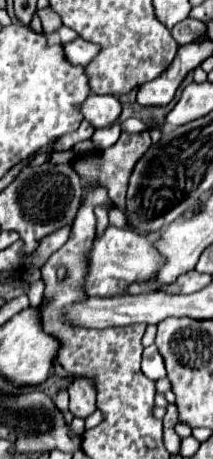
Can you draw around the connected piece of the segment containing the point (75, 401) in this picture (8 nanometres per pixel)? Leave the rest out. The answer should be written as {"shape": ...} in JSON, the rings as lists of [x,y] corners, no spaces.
{"shape":[[[77,379],[69,387],[69,411],[73,417],[89,417],[97,407],[95,407],[95,387],[89,383],[89,379]]]}

